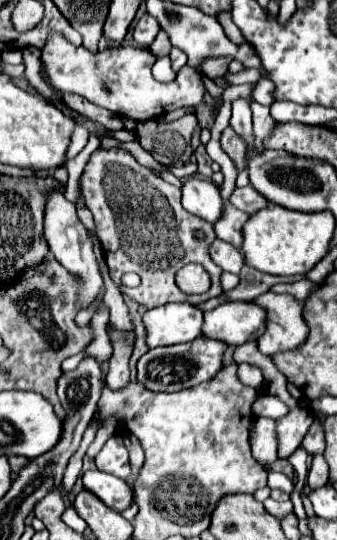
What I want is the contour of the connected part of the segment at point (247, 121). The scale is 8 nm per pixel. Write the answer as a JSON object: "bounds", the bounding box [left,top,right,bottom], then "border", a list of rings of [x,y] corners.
{"bounds":[231,98,253,146],"border":[[[237,98],[231,102],[233,106],[233,116],[231,116],[231,126],[233,130],[251,146],[253,142],[253,128],[251,128],[251,100],[249,98]]]}

